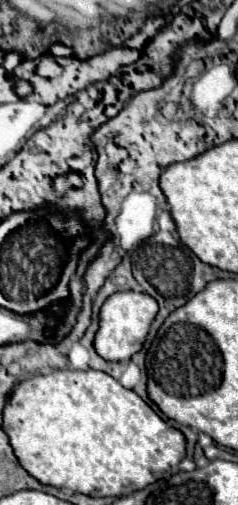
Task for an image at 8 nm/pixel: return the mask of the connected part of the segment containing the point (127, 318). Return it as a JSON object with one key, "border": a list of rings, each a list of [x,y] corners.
{"border":[[[132,290],[112,294],[100,310],[100,330],[94,340],[96,352],[110,362],[122,362],[122,360],[128,362],[136,352],[142,350],[156,314],[158,314],[158,302],[152,296]]]}

